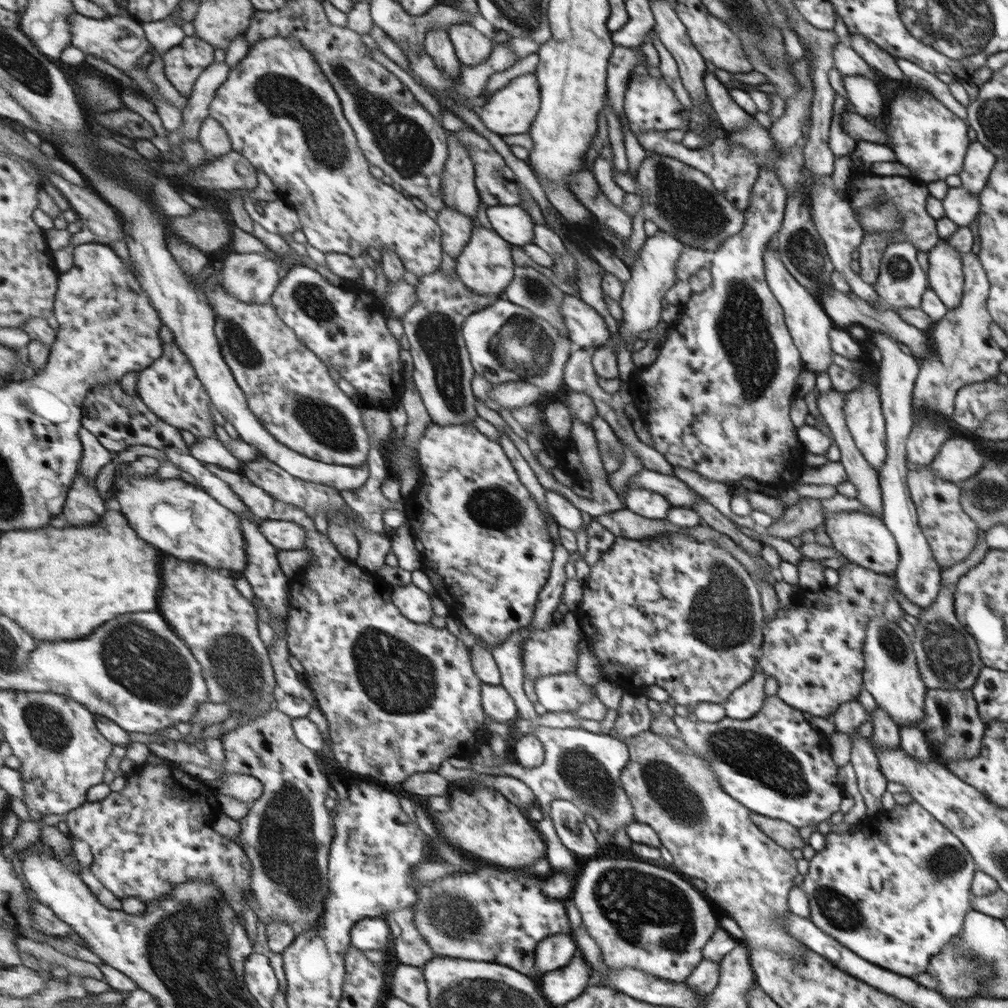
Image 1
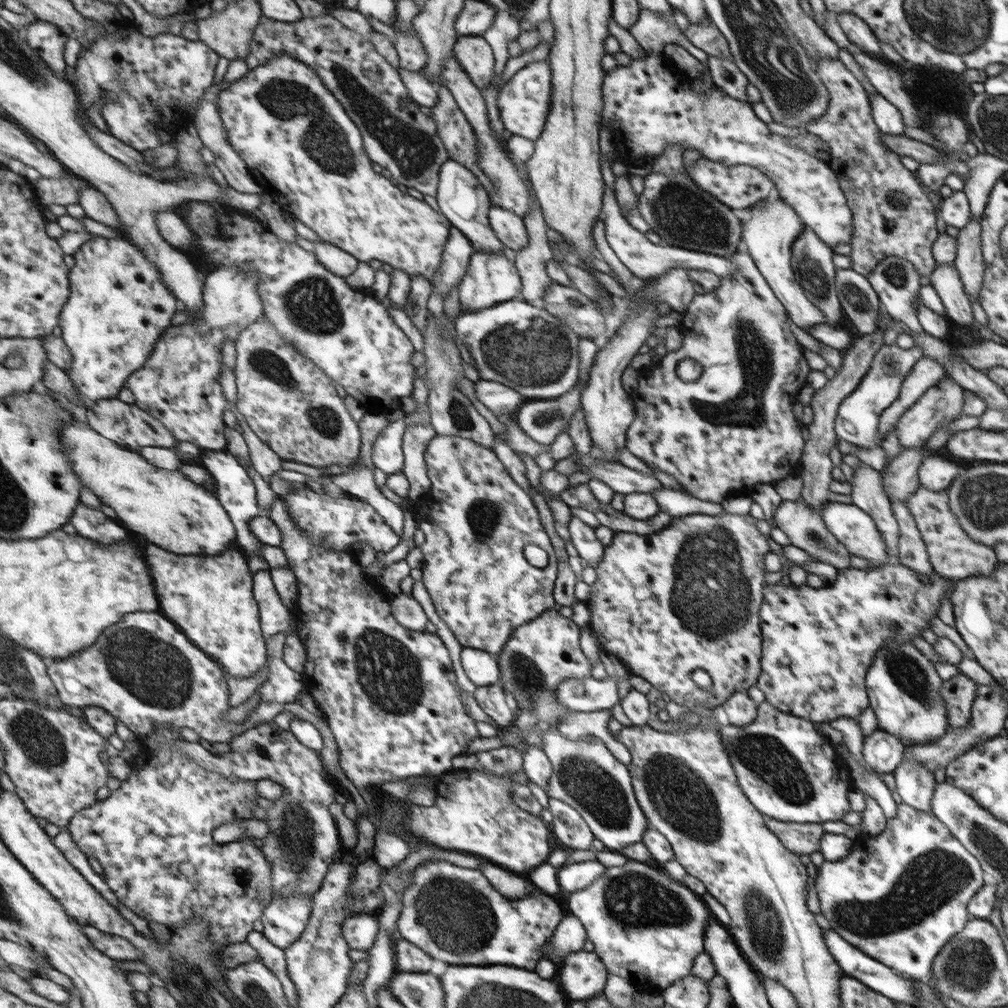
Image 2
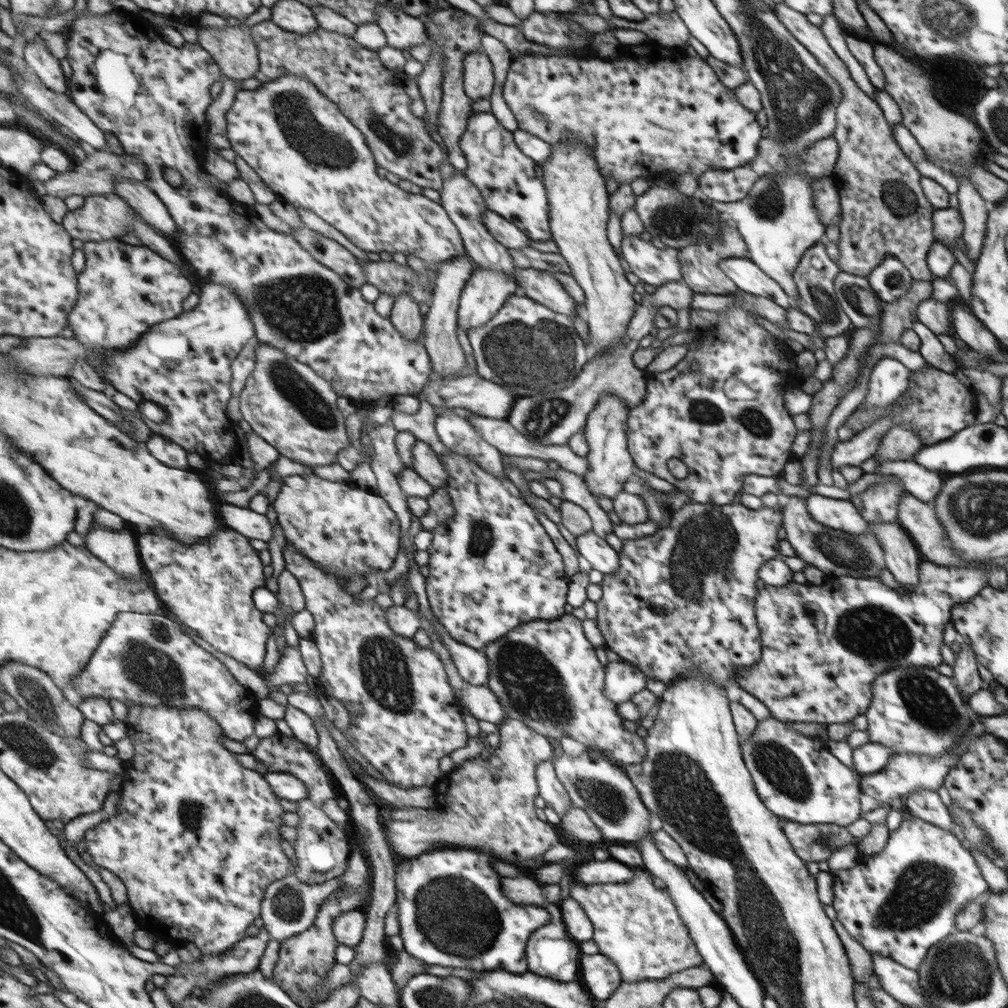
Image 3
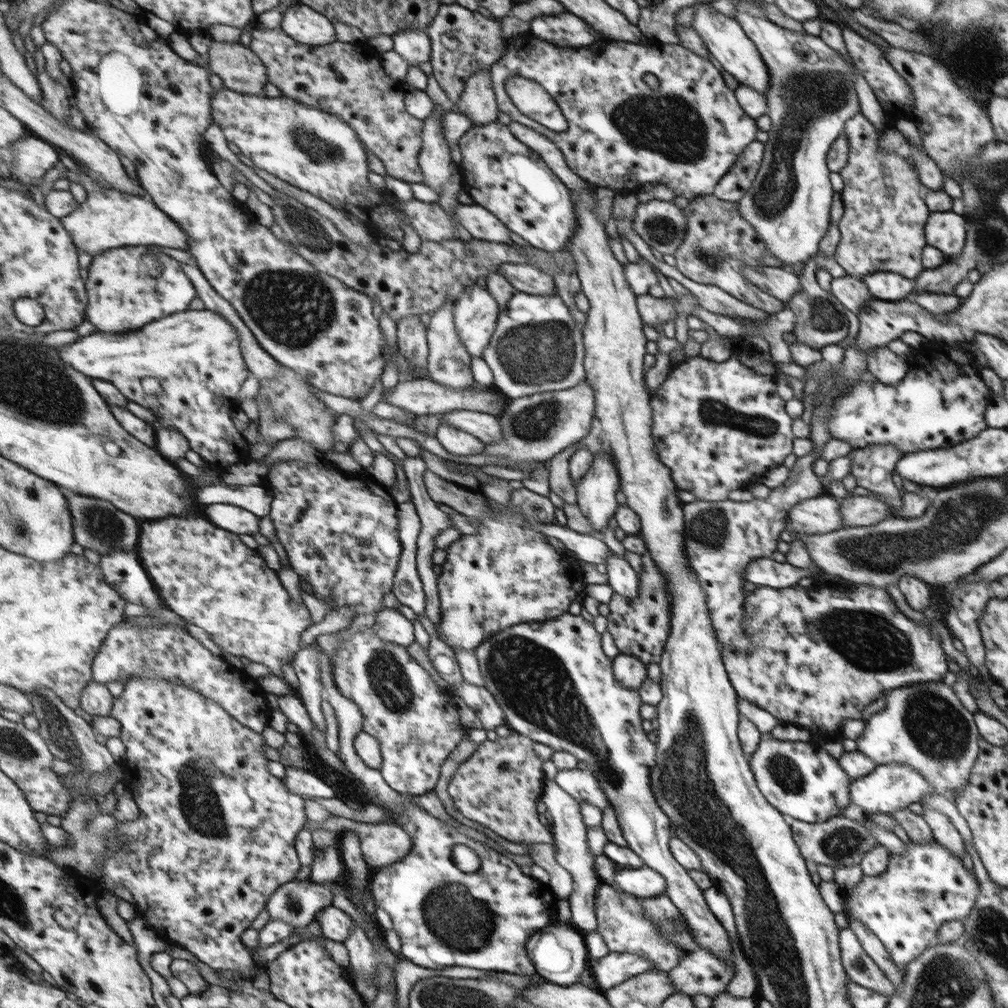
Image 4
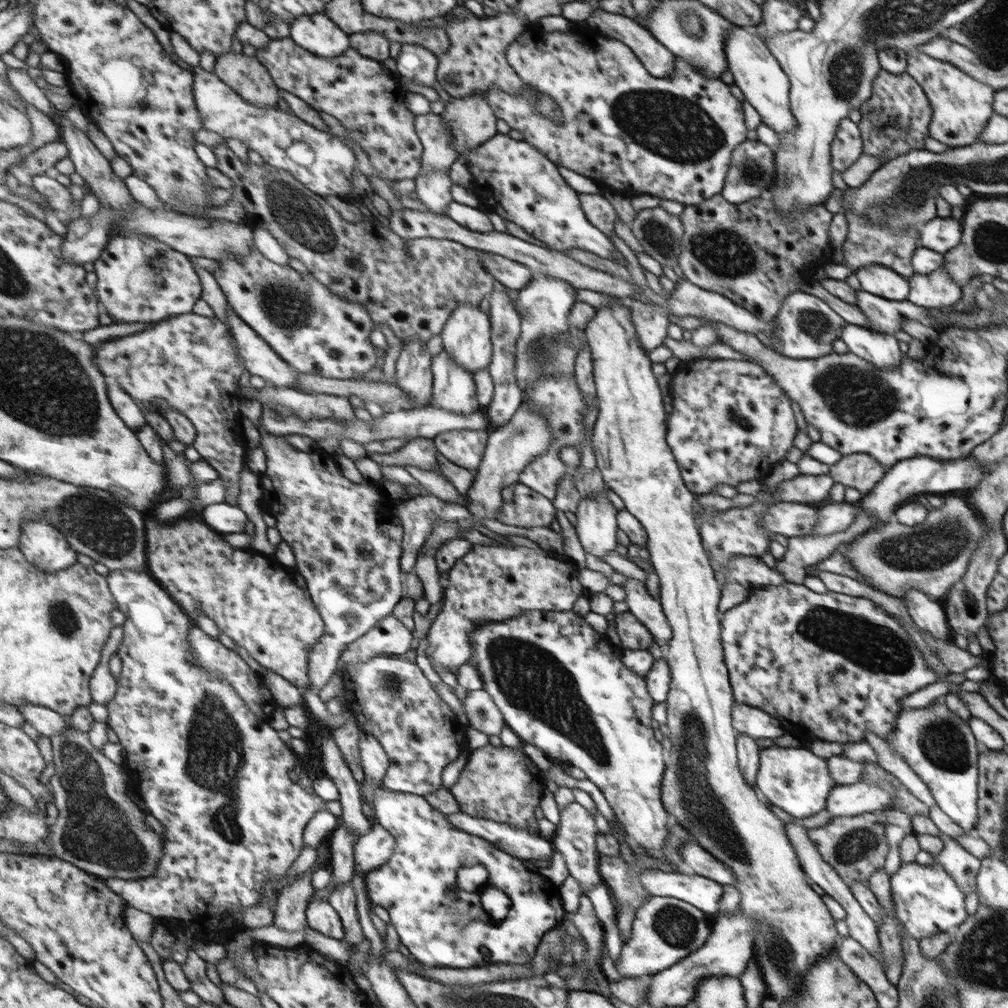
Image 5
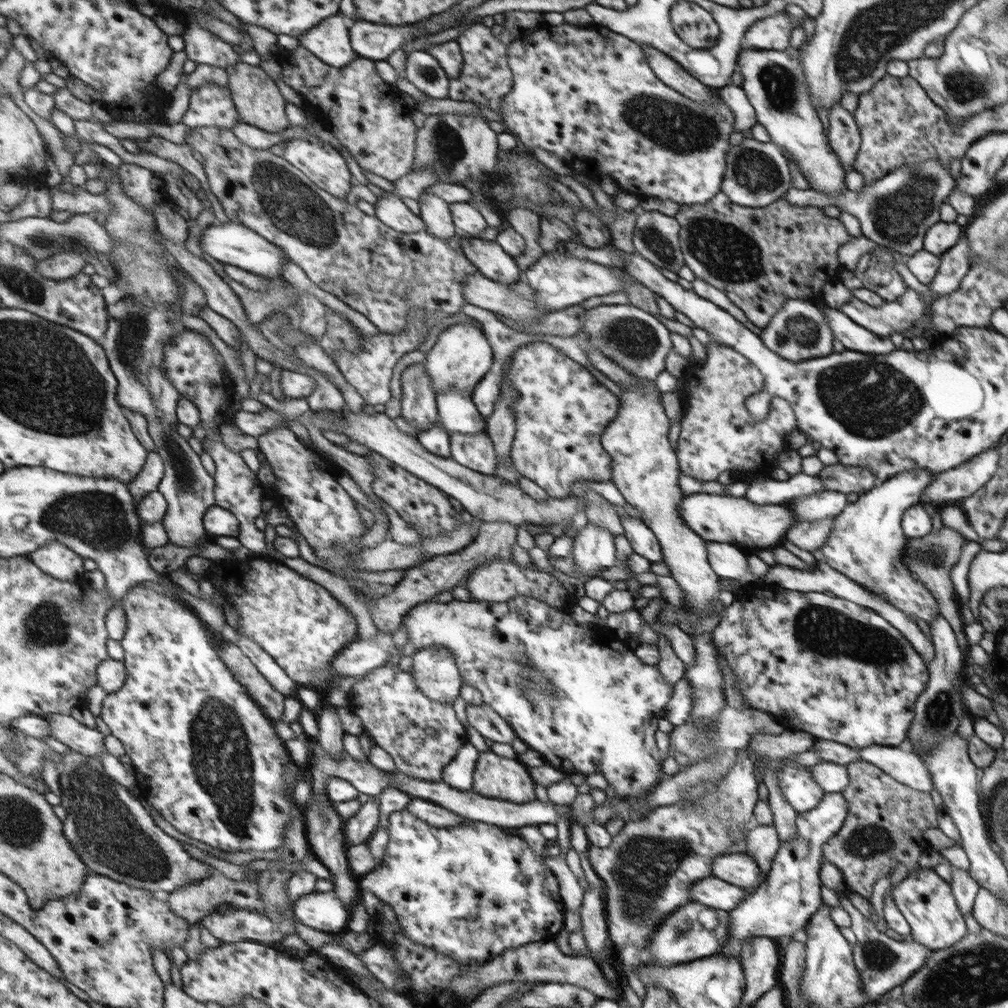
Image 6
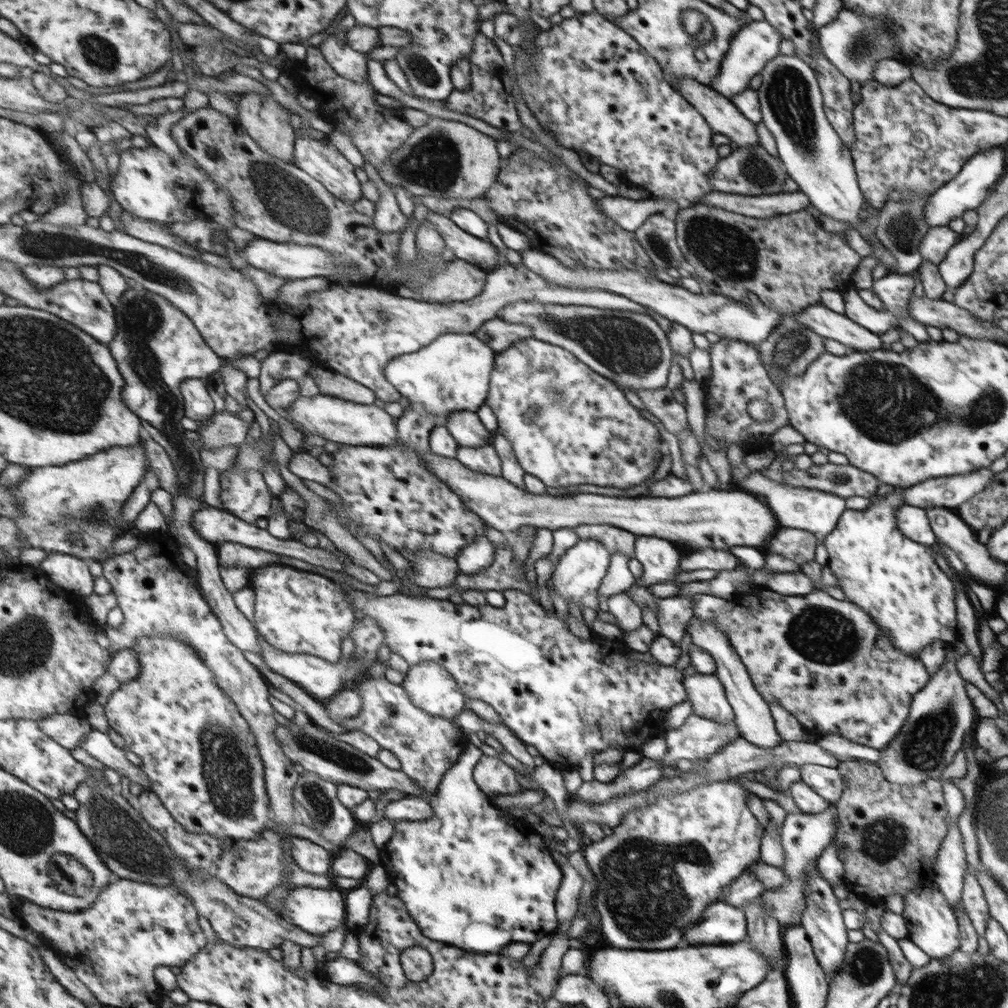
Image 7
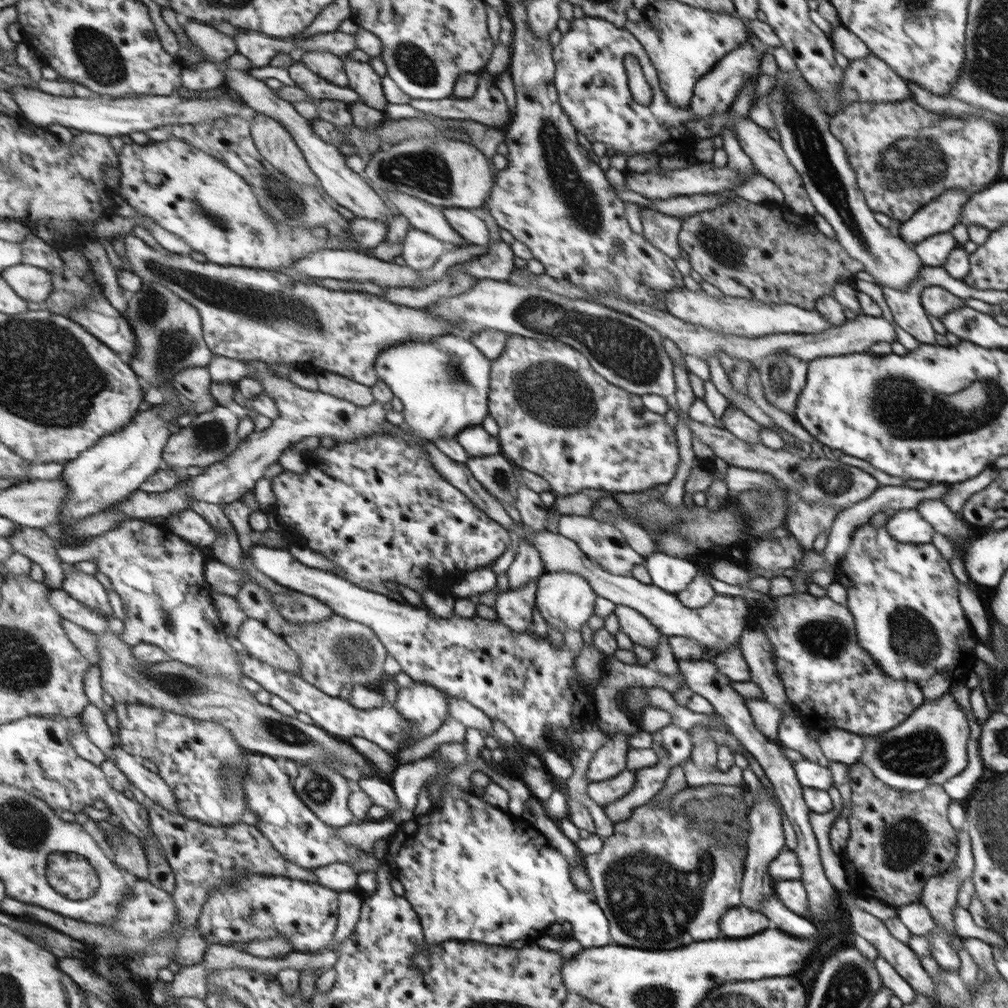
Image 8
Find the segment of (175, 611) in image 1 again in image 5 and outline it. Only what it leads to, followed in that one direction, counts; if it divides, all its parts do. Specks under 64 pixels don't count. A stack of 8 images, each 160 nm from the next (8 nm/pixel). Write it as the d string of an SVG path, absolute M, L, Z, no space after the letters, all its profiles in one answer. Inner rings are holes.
M187 515L180 520L181 522L175 522L175 524L173 524L173 522L163 523L157 522L147 516L147 562L149 573L172 594L172 598L184 608L185 612L189 617L193 618L193 620L199 616L197 610L202 610L209 619L212 619L215 624L217 624L219 630L228 634L238 646L247 650L250 656L260 665L267 667L273 672L277 671L277 674L284 676L299 688L310 687L310 684L312 683L309 674L310 653L314 649L314 646L320 642L321 637L324 636L326 630L328 630L328 626L325 624L323 615L317 608L310 590L308 588L301 588L301 586L295 582L295 579L293 579L292 572L289 572L281 566L281 564L279 564L279 562L277 562L272 556L257 553L253 549L241 549L240 547L229 544L227 540L225 540L224 534L215 532L211 526L203 524L204 521L201 520L201 517Z

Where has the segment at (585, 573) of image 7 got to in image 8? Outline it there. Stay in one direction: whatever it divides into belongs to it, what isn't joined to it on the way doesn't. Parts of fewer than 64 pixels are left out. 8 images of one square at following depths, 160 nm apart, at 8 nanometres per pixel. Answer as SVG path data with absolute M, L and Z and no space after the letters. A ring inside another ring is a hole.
M547 572L538 580L536 606L547 626L565 634L568 630L579 631L581 624L589 620L589 616L593 614L595 597L597 596L592 586L589 586L587 579L581 575L569 572Z

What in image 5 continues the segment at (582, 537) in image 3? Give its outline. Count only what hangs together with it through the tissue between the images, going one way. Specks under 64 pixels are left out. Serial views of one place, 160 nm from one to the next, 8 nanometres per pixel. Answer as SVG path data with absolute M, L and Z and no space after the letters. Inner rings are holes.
M628 578L621 586L625 591L624 601L628 611L652 634L654 642L664 649L672 634L660 602L651 598L644 583L634 578Z

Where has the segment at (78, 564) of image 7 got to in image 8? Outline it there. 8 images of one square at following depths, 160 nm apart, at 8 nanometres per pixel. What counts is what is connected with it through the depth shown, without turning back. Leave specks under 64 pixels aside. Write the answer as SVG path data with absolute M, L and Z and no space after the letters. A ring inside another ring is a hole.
M65 565L64 585L62 586L72 597L96 610L109 621L115 616L113 606L109 602L109 594L105 586L95 575L83 574L74 570L75 565Z

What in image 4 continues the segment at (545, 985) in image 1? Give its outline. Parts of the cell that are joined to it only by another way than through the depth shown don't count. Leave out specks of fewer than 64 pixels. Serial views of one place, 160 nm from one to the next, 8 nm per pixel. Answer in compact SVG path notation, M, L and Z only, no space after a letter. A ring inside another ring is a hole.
M608 952L598 960L588 959L588 962L594 983L602 992L612 986L622 984L637 974L653 972L653 966L649 960L628 952Z

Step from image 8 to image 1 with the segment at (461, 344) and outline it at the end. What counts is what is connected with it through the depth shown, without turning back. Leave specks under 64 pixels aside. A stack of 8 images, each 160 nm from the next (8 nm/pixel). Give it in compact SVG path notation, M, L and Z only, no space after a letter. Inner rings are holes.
M475 226L472 240L461 256L456 260L456 274L460 279L477 294L497 294L504 296L508 286L516 277L515 260L511 252L511 242L505 240L495 230L487 230Z

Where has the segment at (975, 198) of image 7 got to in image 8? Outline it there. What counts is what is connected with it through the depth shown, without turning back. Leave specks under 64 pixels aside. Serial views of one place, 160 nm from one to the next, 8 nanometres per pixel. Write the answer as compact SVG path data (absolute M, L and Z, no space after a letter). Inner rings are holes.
M952 188L943 198L936 198L935 202L917 209L907 221L899 226L898 234L905 242L917 244L928 236L945 233L959 222L960 208L970 197L969 192Z

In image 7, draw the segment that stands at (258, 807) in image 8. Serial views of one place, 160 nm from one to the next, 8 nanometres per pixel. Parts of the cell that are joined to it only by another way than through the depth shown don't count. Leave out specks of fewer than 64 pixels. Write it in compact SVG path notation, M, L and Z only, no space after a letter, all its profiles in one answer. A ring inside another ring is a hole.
M295 837L293 843L294 860L297 866L308 873L330 874L334 856L323 846L307 840L307 838Z

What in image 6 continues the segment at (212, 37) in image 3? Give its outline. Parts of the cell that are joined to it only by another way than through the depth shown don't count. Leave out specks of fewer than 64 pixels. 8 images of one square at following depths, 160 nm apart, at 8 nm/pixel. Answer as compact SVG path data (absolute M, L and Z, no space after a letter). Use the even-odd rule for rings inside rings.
M242 63L227 68L229 75L229 89L236 105L236 110L240 114L240 120L243 123L256 126L267 132L282 132L290 126L285 114L285 104L287 100L283 98L283 94L279 92L277 84L271 76L258 65Z

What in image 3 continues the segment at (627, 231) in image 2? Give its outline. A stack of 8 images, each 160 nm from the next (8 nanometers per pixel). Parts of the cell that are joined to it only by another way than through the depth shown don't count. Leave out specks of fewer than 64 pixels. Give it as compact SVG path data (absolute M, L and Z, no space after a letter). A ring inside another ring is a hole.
M628 234L621 239L620 252L635 281L657 287L681 278L683 263L677 249L659 249L650 241L640 239L637 234ZM724 258L718 262L718 267L727 278L733 281L740 292L772 300L781 308L791 307L790 300L782 286L749 259Z

